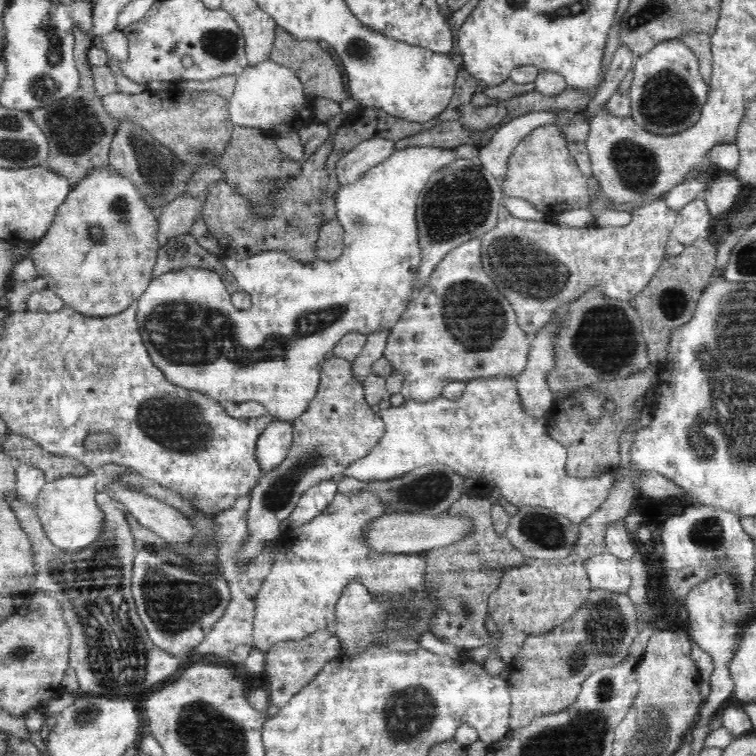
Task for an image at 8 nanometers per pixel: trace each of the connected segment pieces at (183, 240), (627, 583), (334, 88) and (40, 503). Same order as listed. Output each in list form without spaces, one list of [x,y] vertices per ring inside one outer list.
[[[180,235],[159,248],[153,276],[188,268],[214,270],[231,293],[240,290],[237,280],[221,258],[198,245],[192,235]]]
[[[602,552],[589,558],[586,571],[591,585],[595,589],[606,590],[610,593],[627,593],[631,586],[629,565],[610,552]]]
[[[277,26],[274,48],[272,48],[269,59],[282,66],[290,67],[302,81],[306,100],[309,100],[310,103],[318,98],[328,98],[334,102],[342,103],[349,98],[349,93],[344,88],[340,68],[338,68],[330,53],[318,45],[318,41],[298,40],[287,30]]]
[[[89,472],[80,477],[58,478],[54,482],[47,482],[40,489],[36,502],[37,517],[54,546],[62,550],[78,550],[91,545],[101,533],[105,522],[103,512],[95,501],[98,477],[99,474]]]

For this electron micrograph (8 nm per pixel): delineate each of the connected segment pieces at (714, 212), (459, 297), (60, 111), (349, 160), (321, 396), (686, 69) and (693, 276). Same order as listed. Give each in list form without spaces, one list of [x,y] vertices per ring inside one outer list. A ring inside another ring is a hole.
[[[719,171],[714,175],[713,181],[702,194],[714,220],[727,213],[736,204],[743,184],[736,171],[732,171],[732,174],[728,171]]]
[[[482,237],[474,238],[450,250],[434,269],[432,280],[410,302],[408,310],[391,330],[383,356],[402,377],[401,394],[418,402],[438,398],[448,382],[468,382],[494,376],[517,378],[527,363],[531,347],[530,334],[517,323],[517,316],[510,301],[497,289],[486,274],[481,255]]]
[[[76,22],[73,24],[73,35],[75,38],[73,55],[79,70],[79,90],[66,99],[52,102],[50,106],[30,112],[31,118],[40,126],[49,142],[49,156],[46,165],[51,172],[66,177],[71,189],[90,170],[106,168],[110,165],[111,142],[120,126],[120,122],[106,111],[103,100],[95,92],[94,79],[87,55],[92,48],[93,40],[88,37],[88,33],[78,27]]]
[[[372,138],[358,144],[336,166],[336,174],[341,186],[354,184],[374,166],[379,166],[395,151],[395,142],[384,138]]]
[[[333,356],[322,364],[320,382],[316,396],[310,400],[306,410],[293,420],[293,442],[286,454],[286,460],[264,474],[259,483],[251,490],[250,508],[246,516],[248,521],[248,540],[238,552],[238,565],[245,564],[253,559],[268,541],[274,541],[281,535],[281,522],[290,516],[296,508],[300,497],[320,482],[333,480],[346,470],[353,462],[364,458],[381,441],[385,433],[385,423],[378,413],[374,413],[371,404],[365,399],[363,381],[353,377],[352,363],[344,358]]]
[[[666,39],[637,57],[630,89],[631,117],[635,124],[652,134],[674,135],[692,128],[702,114],[709,86],[699,70],[699,60],[682,39]]]
[[[703,238],[690,246],[685,246],[677,256],[666,256],[648,286],[634,297],[632,303],[642,321],[643,337],[647,342],[647,353],[652,365],[659,366],[666,360],[670,334],[694,316],[698,298],[711,282],[716,252],[716,246]]]

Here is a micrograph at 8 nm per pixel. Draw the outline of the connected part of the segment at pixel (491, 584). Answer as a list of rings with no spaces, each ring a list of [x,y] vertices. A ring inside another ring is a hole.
[[[464,494],[450,506],[447,514],[469,518],[473,522],[473,529],[454,544],[420,553],[426,561],[422,590],[430,592],[434,601],[438,601],[438,612],[430,621],[430,630],[440,640],[456,645],[458,650],[472,650],[490,644],[490,634],[485,627],[488,604],[491,593],[499,588],[502,580],[498,579],[498,573],[488,571],[487,564],[496,565],[506,573],[508,567],[524,560],[524,555],[514,548],[510,539],[495,531],[491,517],[492,505],[488,495],[478,497]]]

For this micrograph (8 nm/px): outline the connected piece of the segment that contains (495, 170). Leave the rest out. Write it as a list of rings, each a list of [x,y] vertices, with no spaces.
[[[548,111],[542,114],[534,112],[529,116],[513,119],[508,125],[502,126],[486,146],[479,149],[480,163],[492,172],[501,184],[508,170],[508,158],[516,146],[531,134],[532,130],[540,126],[556,125],[558,115],[562,112],[566,111]]]

